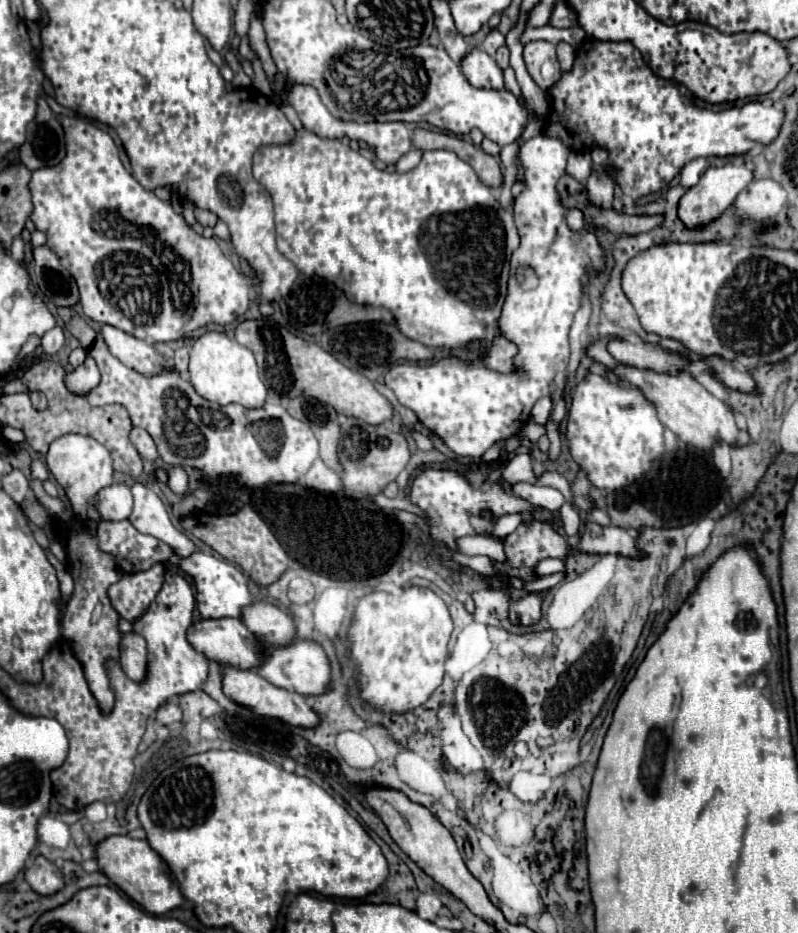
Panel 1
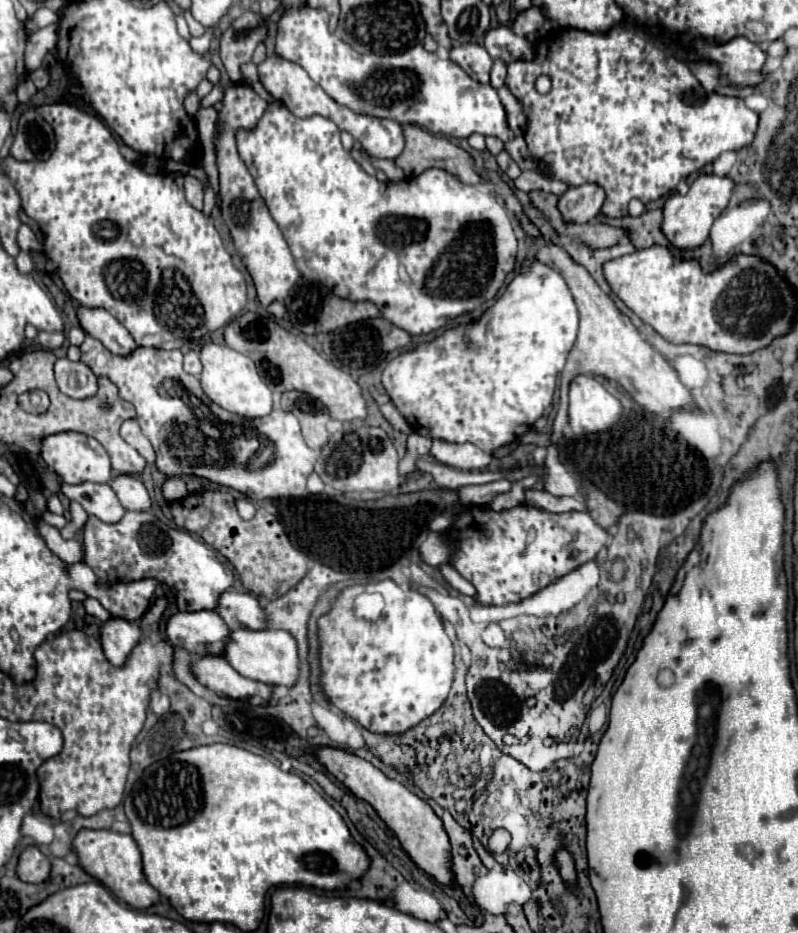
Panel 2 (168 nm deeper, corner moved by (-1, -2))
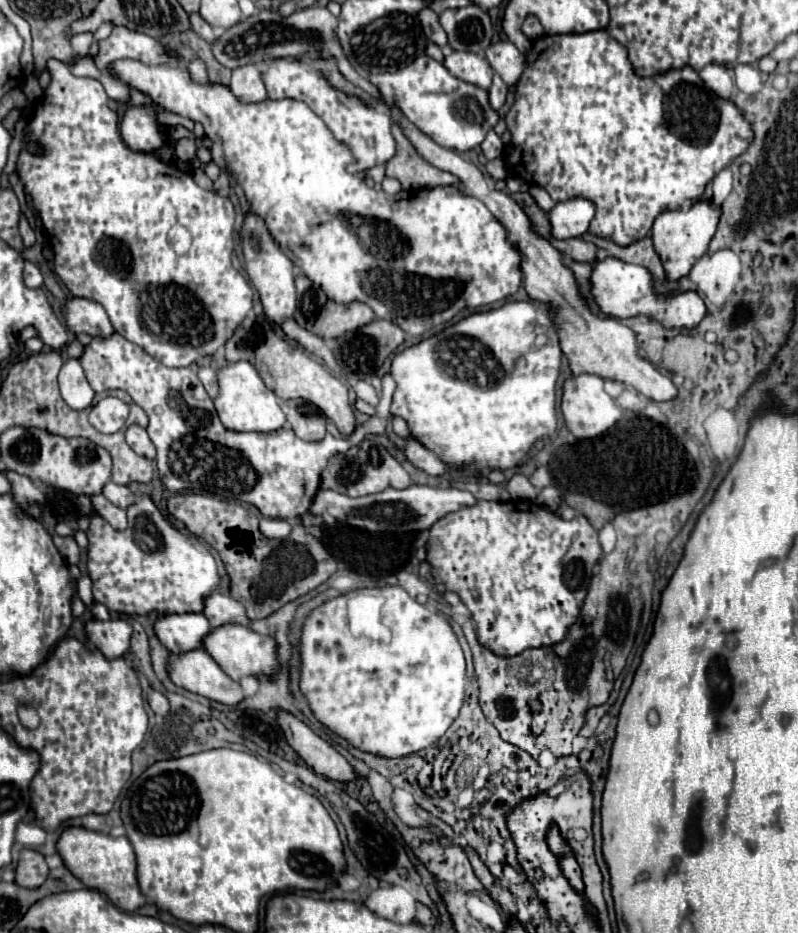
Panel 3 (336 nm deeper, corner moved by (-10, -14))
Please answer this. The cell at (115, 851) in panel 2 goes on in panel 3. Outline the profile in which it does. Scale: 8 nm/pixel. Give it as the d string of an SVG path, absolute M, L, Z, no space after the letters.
M67 828L57 842L57 850L65 866L73 872L73 876L77 876L87 888L95 888L107 894L107 898L117 908L125 912L135 912L141 906L145 906L147 900L141 894L137 882L137 858L131 842L125 836L113 838L109 834L101 834L85 828Z

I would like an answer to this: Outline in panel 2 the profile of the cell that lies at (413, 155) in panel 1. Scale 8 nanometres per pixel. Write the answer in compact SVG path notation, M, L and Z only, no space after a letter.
M368 158L368 160L376 170L382 170L390 182L398 182L404 178L404 172L392 160L376 160L376 158Z

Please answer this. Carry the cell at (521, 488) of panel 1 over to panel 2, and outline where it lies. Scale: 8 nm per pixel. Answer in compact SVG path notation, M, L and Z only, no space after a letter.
M506 478L490 482L490 484L482 484L482 486L460 486L458 492L458 500L462 502L462 506L484 506L490 504L494 496L508 492L510 490L510 482Z

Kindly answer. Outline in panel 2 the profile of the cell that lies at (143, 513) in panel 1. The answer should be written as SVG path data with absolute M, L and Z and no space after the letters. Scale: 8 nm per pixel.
M120 474L112 480L110 488L116 490L116 496L126 510L150 510L150 496L144 484L134 476Z

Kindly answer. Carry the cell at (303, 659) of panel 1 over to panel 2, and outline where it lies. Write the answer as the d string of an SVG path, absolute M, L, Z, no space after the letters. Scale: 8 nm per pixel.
M272 628L230 630L222 656L238 674L264 684L292 686L298 678L298 648L296 648L296 640L286 630L272 630Z

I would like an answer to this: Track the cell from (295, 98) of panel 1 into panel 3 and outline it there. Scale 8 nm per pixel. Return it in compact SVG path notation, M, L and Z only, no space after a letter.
M289 58L273 60L267 68L267 72L263 72L263 82L265 82L267 94L271 100L297 98L301 102L307 102L307 106L329 126L333 136L351 146L353 156L355 156L355 162L349 166L351 174L369 170L379 164L387 164L395 156L397 144L391 134L389 110L383 104L371 106L371 108L365 106L359 94L345 96L343 92L329 86L329 82L323 80L309 62L297 62L297 60L289 60Z

